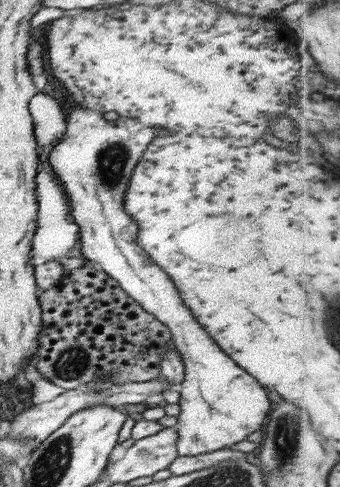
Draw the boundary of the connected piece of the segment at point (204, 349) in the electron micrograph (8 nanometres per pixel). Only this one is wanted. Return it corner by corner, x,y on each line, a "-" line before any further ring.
81,106
68,109
65,129
59,137
58,144
48,153
48,162
62,190
68,205
68,215
78,227
80,252
85,259
98,264
105,275
114,279
119,287
136,301
145,313
163,323
170,331
170,339
177,348
184,365
184,378
176,387
179,391
179,415
173,425
177,432
176,452
178,456
194,456
200,453
217,451
229,445
245,440
253,431
257,431
272,402
266,390
251,375
243,373
235,362
227,357
215,342
191,319
191,312
181,303
175,286
167,274
150,260
150,257
136,244
135,222
123,211
123,196
127,189
127,177
135,168
145,147
151,143
157,128
141,125
135,119
107,120
95,110

